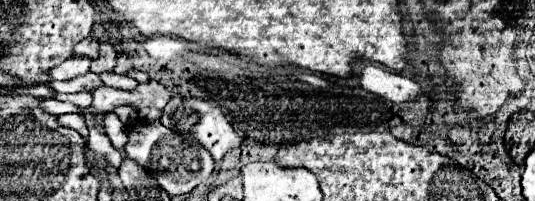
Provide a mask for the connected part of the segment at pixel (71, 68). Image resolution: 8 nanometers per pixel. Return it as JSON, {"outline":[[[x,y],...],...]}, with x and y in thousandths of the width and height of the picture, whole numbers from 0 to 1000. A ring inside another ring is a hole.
{"outline":[[[127,289],[123,308],[90,348],[90,378],[101,398],[131,398],[142,378],[157,378],[164,358],[168,358],[168,299],[164,289]]]}

